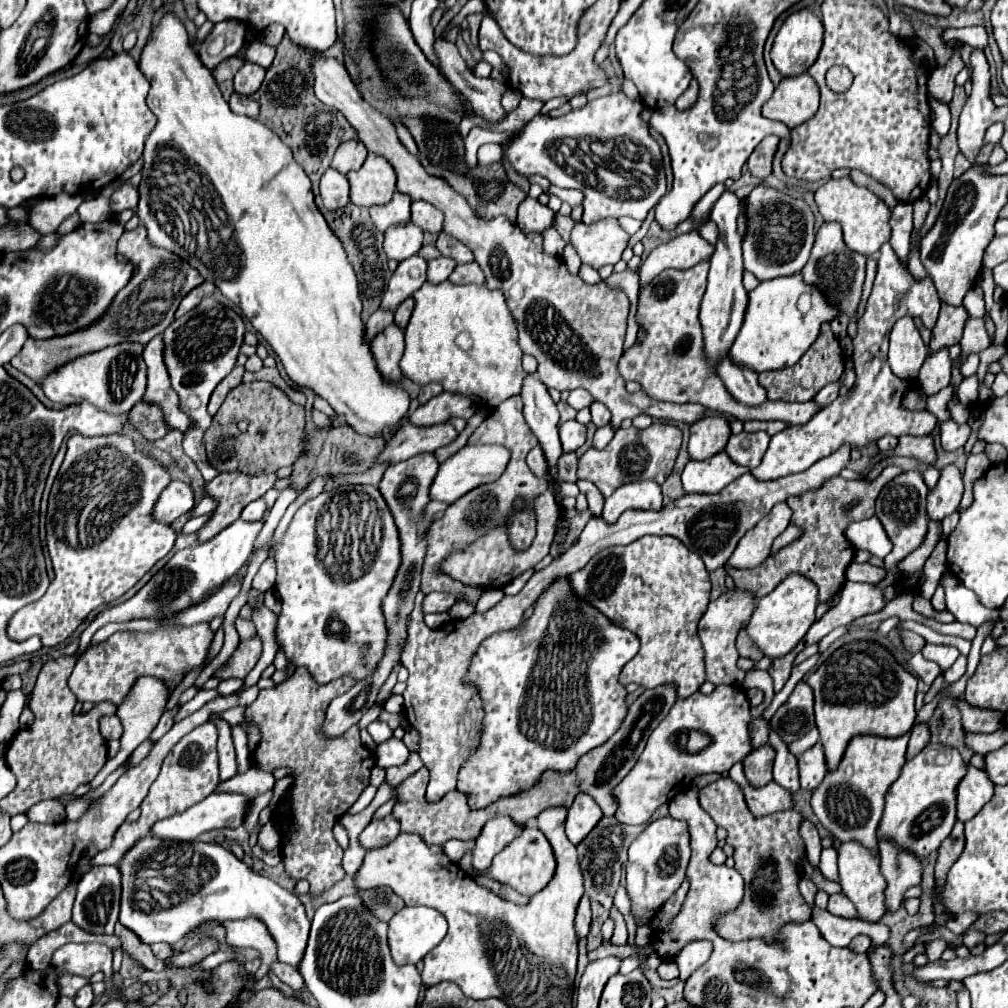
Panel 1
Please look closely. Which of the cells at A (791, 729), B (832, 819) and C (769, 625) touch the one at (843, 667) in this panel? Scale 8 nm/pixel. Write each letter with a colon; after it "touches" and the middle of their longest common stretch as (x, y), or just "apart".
A: touches (813, 699)
B: touches (860, 735)
C: apart

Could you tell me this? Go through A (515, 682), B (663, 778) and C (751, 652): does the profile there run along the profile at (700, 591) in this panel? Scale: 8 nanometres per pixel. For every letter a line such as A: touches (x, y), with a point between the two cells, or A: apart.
A: touches (609, 621)
B: touches (688, 695)
C: apart

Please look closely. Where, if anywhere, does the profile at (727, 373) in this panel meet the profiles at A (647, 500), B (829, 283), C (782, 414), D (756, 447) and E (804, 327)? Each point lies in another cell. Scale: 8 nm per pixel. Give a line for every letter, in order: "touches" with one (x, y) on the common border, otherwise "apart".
A: apart
B: apart
C: touches (733, 397)
D: apart
E: touches (740, 365)

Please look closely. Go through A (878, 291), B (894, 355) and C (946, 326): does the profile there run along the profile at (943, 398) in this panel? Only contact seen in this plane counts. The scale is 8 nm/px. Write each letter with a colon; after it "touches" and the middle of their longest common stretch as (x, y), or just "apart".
A: touches (933, 414)
B: apart
C: apart

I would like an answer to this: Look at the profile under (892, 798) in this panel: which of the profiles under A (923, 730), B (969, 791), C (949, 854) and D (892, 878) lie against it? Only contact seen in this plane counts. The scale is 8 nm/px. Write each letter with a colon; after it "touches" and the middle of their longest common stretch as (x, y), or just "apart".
A: touches (918, 753)
B: touches (955, 790)
C: touches (947, 836)
D: touches (902, 848)

